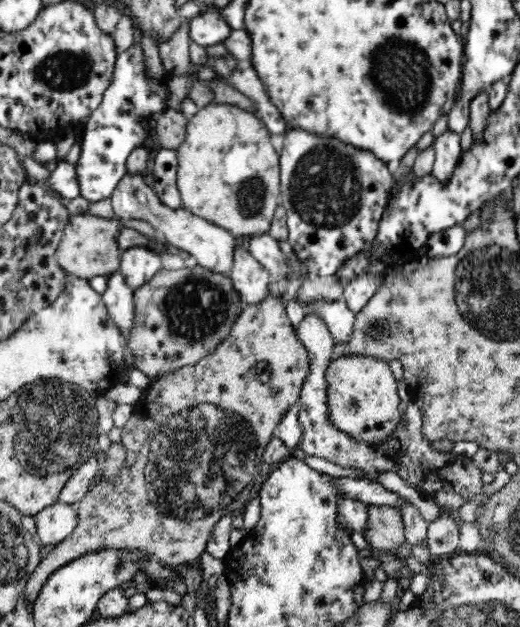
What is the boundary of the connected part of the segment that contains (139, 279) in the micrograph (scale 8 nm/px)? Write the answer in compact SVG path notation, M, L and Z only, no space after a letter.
M131 246L121 251L120 271L124 281L134 291L149 282L149 279L161 269L161 254L146 246Z

